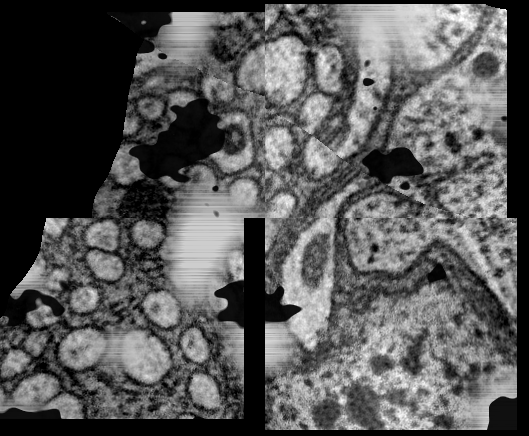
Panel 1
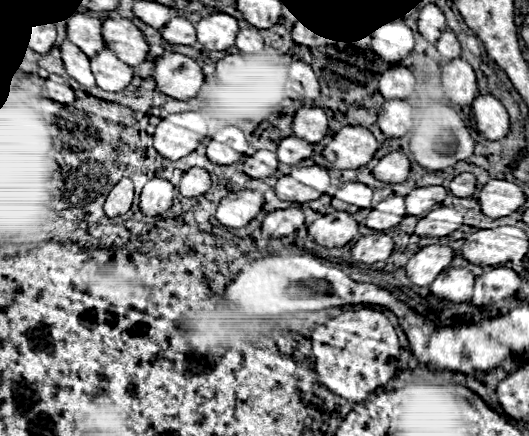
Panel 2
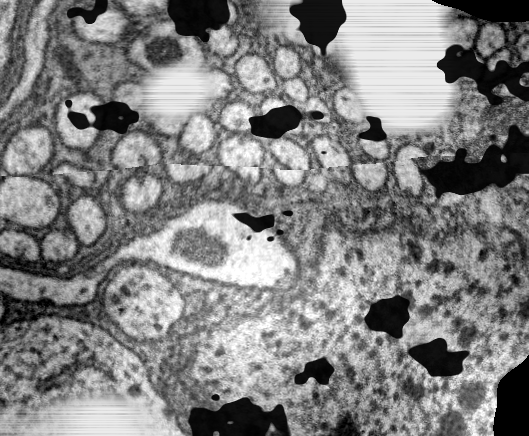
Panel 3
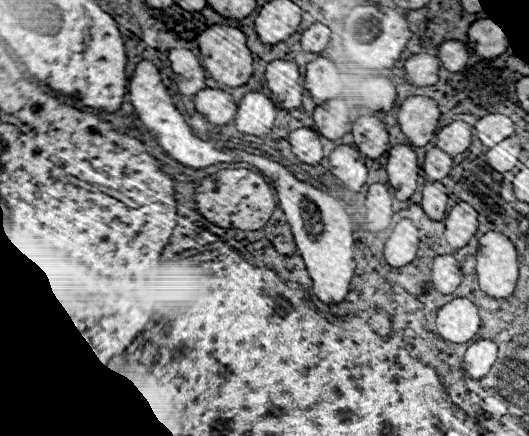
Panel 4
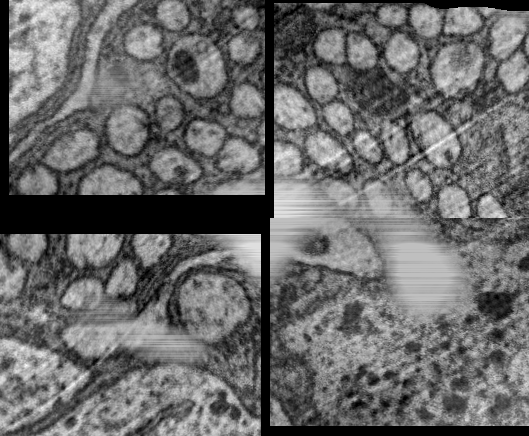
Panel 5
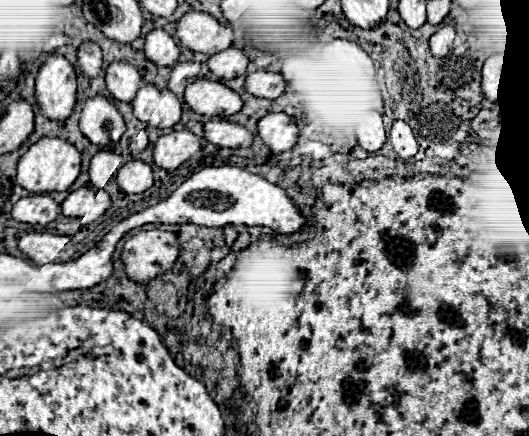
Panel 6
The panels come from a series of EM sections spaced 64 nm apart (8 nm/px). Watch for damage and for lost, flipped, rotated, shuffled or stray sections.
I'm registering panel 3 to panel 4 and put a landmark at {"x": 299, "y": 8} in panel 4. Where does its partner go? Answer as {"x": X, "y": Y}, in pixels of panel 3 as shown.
{"x": 88, "y": 92}

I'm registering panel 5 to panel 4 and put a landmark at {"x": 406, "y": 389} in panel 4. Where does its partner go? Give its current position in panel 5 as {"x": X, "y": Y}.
{"x": 476, "y": 269}

